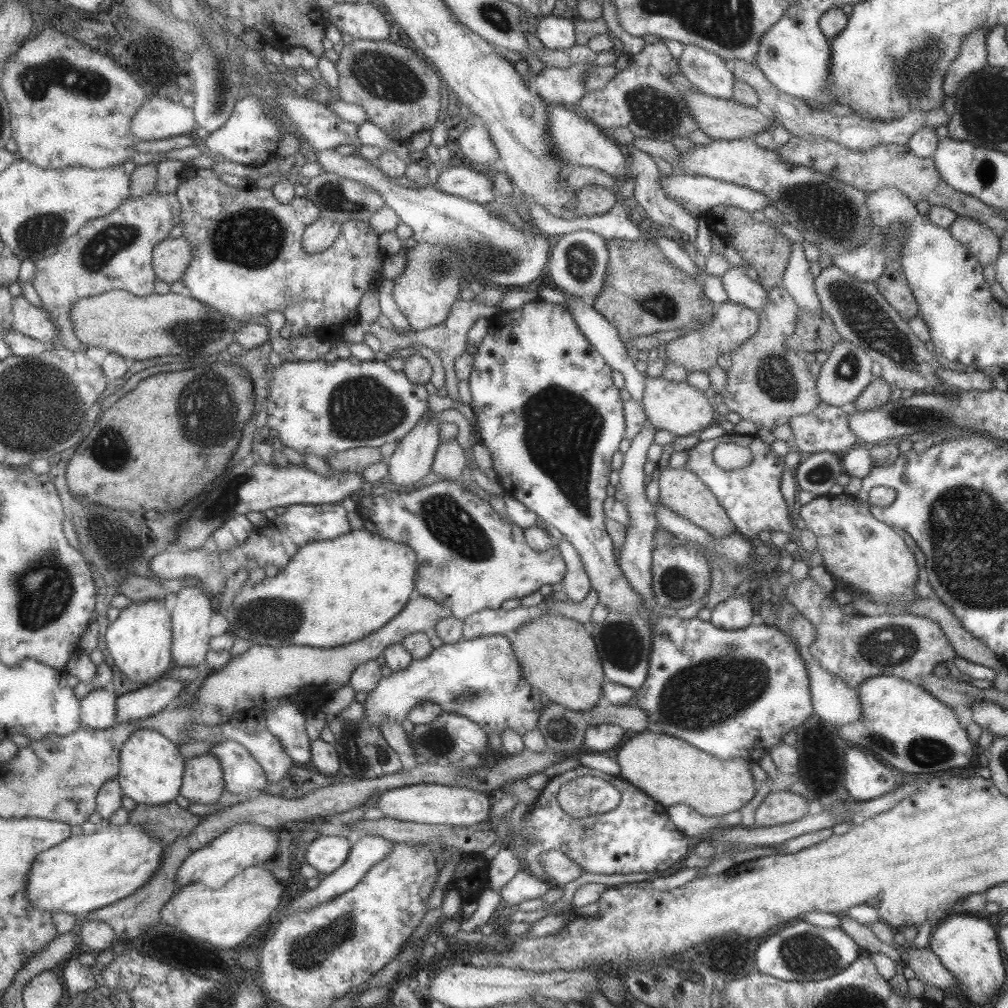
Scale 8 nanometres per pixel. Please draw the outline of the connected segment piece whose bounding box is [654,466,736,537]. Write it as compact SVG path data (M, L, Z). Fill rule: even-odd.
M667 466L661 471L656 471L654 477L658 482L658 502L665 508L682 516L685 520L695 524L697 528L705 530L713 537L725 537L725 535L736 532L724 508L711 494L707 485L689 469L685 469L683 466L677 469Z

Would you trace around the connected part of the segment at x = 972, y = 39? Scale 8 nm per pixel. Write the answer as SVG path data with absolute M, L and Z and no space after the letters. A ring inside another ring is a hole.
M976 28L970 32L963 43L957 58L946 69L942 91L944 96L952 96L959 83L972 72L981 70L986 64L985 33L991 28Z

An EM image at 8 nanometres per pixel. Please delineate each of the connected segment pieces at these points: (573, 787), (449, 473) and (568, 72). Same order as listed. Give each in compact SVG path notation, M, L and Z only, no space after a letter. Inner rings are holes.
M583 775L561 784L556 801L571 818L581 818L613 810L620 802L620 794L609 782Z
M455 438L439 442L430 468L431 472L441 478L447 478L448 481L459 481L464 466L465 455Z
M584 62L567 68L543 67L533 78L533 93L547 104L577 104L584 95L582 80L593 66Z

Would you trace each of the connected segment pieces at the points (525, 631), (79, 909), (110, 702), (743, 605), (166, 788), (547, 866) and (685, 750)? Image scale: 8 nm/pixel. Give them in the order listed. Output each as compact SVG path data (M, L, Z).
M547 611L520 624L508 636L522 677L534 689L569 710L584 711L602 696L603 662L589 627L566 616Z
M102 824L89 835L71 835L33 858L24 886L33 908L81 916L125 898L162 866L165 844L144 833L140 826Z
M109 687L92 689L79 699L79 717L84 726L105 730L114 726L116 695Z
M751 591L742 597L733 595L718 602L711 609L709 622L723 630L739 630L750 624L753 607L751 607Z
M139 728L123 742L119 752L119 771L116 776L117 784L122 796L133 801L137 805L159 806L167 802L173 802L179 795L182 784L182 773L185 767L185 758L178 751L179 746L169 742L165 736L157 733L154 729Z
M546 850L537 856L537 862L543 867L547 878L557 884L558 888L577 878L583 871L559 850Z
M643 731L631 737L615 754L620 769L618 776L665 808L685 804L701 816L721 817L739 811L756 793L753 774L748 768L750 762L721 761L667 734Z

